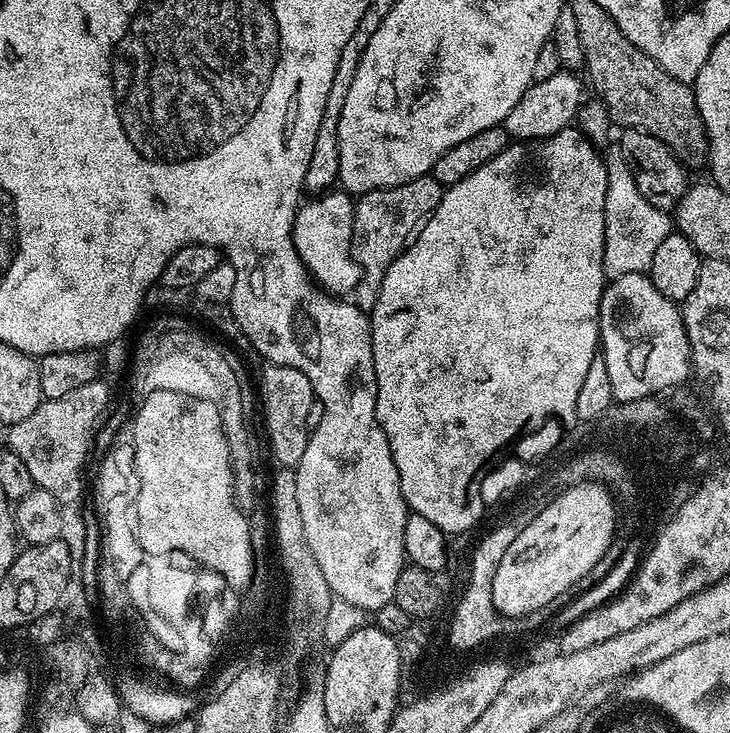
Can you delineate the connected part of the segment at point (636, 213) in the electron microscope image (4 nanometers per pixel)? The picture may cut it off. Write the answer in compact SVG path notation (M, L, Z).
M612 146L604 156L606 166L606 206L604 207L604 275L608 278L647 273L658 245L674 231L669 213L650 206L634 182L634 174L619 147Z

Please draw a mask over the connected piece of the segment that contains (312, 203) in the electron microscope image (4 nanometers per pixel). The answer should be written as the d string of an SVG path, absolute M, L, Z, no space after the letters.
M328 190L308 199L296 209L292 227L292 244L296 248L296 254L302 258L313 280L325 293L355 293L360 277L360 265L352 255L352 227L356 209L353 197L343 190Z

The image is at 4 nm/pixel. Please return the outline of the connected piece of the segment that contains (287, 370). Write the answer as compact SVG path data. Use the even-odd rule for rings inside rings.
M265 363L263 367L264 373L260 376L260 400L264 403L268 444L272 447L272 456L277 460L277 465L295 469L296 464L302 462L302 454L306 454L308 445L310 421L313 419L312 404L314 408L312 387L302 370L269 363Z

